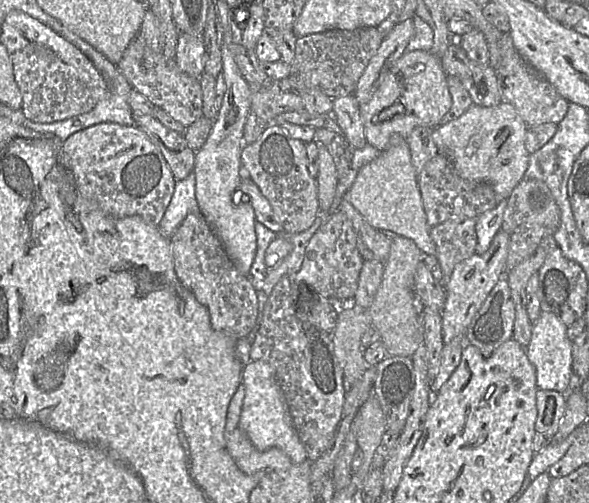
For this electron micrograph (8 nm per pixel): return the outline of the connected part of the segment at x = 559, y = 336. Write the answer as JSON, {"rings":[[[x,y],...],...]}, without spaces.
{"rings":[[[544,312],[533,324],[530,342],[525,347],[527,357],[536,370],[536,383],[540,390],[563,393],[572,375],[572,340],[567,336],[568,326],[554,313]]]}

